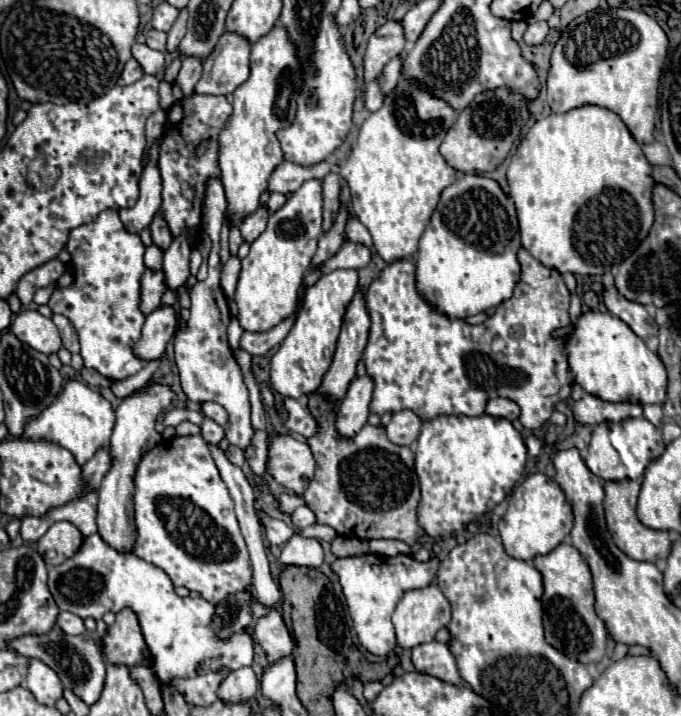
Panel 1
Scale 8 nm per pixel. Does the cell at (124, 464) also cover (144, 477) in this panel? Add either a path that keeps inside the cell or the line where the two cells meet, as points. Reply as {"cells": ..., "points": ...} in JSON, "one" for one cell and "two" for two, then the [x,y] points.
{"cells":"two","points":[[133,552],[137,539],[137,527],[134,521],[134,484],[132,477],[140,459],[149,450],[154,449],[156,445],[160,445],[163,440]]}

